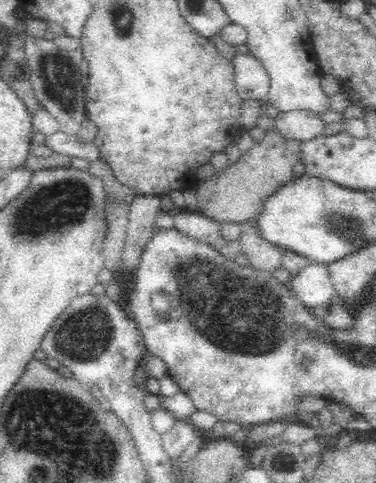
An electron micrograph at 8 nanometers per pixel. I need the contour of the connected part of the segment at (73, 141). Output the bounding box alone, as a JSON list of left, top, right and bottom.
[45,132,100,163]

